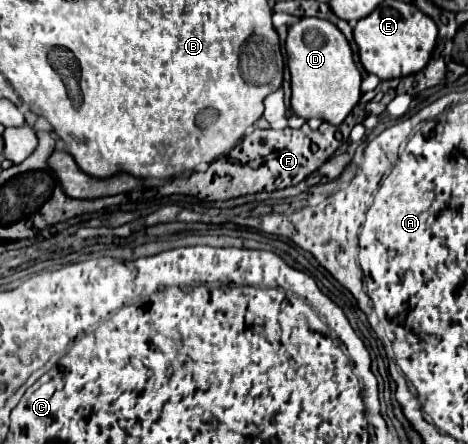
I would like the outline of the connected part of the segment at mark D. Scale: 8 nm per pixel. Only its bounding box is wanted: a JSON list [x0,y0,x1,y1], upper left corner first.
[286,17,362,125]

